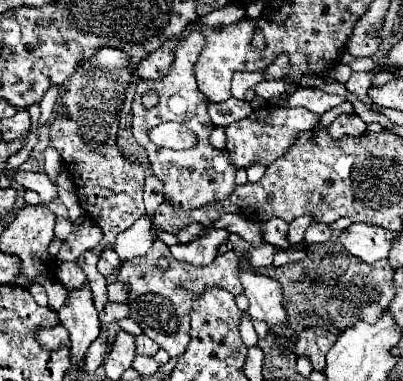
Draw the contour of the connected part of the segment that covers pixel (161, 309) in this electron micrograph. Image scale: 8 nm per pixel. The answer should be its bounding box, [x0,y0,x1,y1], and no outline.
[118,239,242,357]

